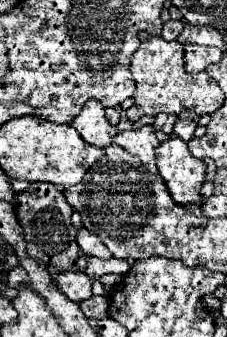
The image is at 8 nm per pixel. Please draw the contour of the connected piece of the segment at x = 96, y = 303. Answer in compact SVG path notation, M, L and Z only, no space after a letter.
M92 295L88 299L84 299L80 303L80 309L84 311L84 315L90 319L104 319L108 317L108 305L110 301L106 297L98 297L98 295Z

